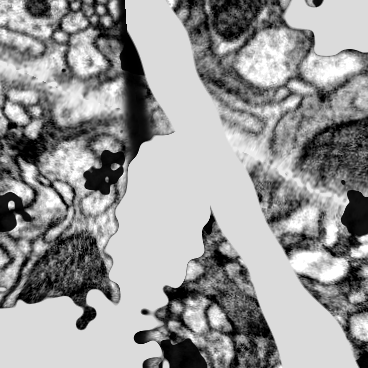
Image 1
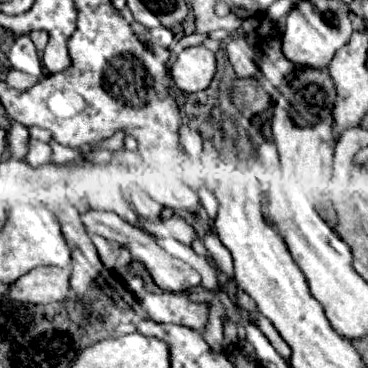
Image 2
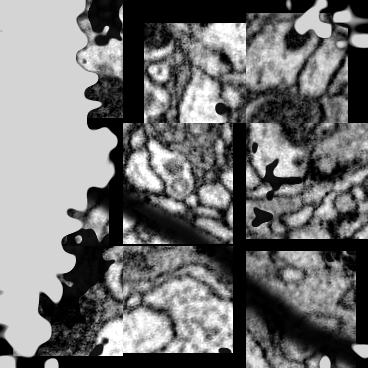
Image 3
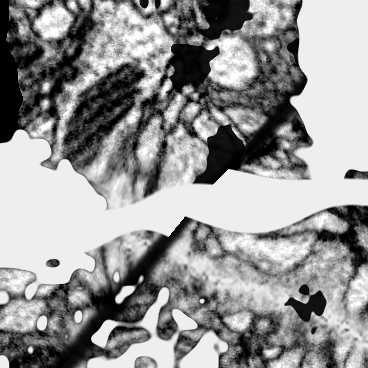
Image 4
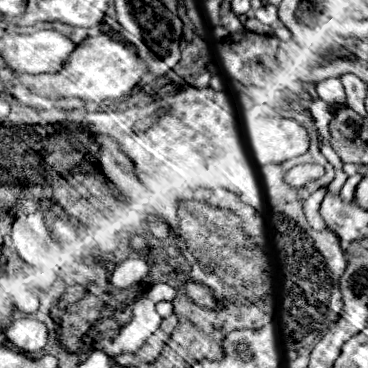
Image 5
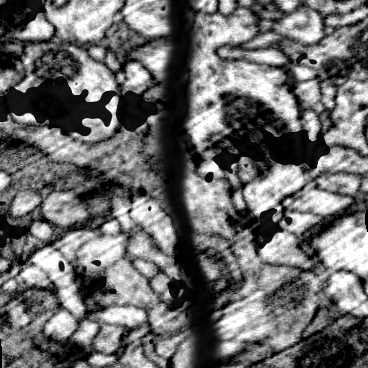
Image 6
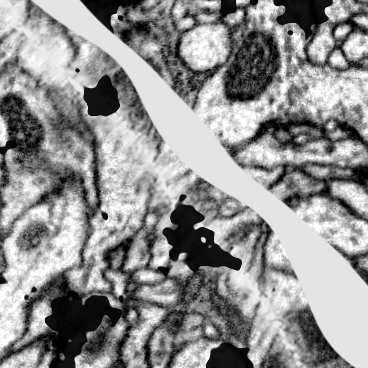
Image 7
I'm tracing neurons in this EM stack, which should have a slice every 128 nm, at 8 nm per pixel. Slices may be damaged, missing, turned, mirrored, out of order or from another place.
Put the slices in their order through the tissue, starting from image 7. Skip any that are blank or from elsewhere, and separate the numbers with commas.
7, 2, 3, 4, 6, 1, 5

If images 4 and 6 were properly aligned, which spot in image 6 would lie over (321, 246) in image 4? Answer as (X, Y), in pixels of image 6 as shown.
(59, 239)

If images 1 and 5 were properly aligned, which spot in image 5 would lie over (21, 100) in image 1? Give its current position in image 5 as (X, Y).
(331, 88)

